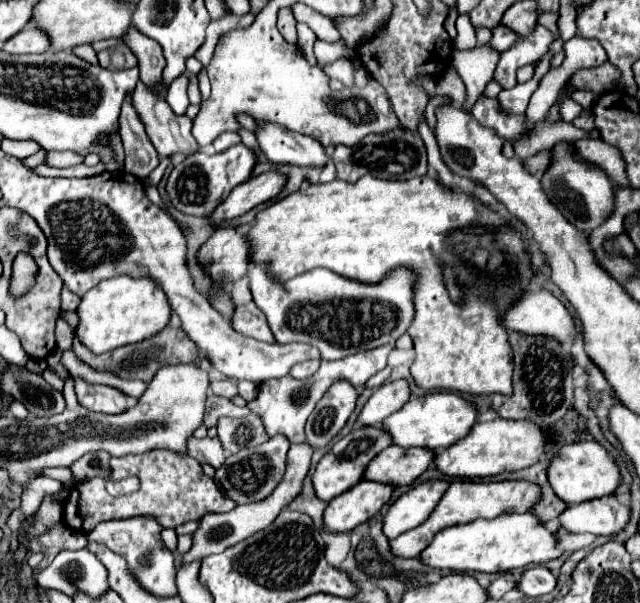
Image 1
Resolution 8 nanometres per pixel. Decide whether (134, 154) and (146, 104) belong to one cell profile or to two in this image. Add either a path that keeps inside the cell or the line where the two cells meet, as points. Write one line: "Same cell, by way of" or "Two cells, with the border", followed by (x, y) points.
Two cells, with the border (131, 93), (133, 106), (137, 109), (138, 115), (145, 125), (145, 132), (153, 143), (155, 150), (157, 150), (160, 159)

